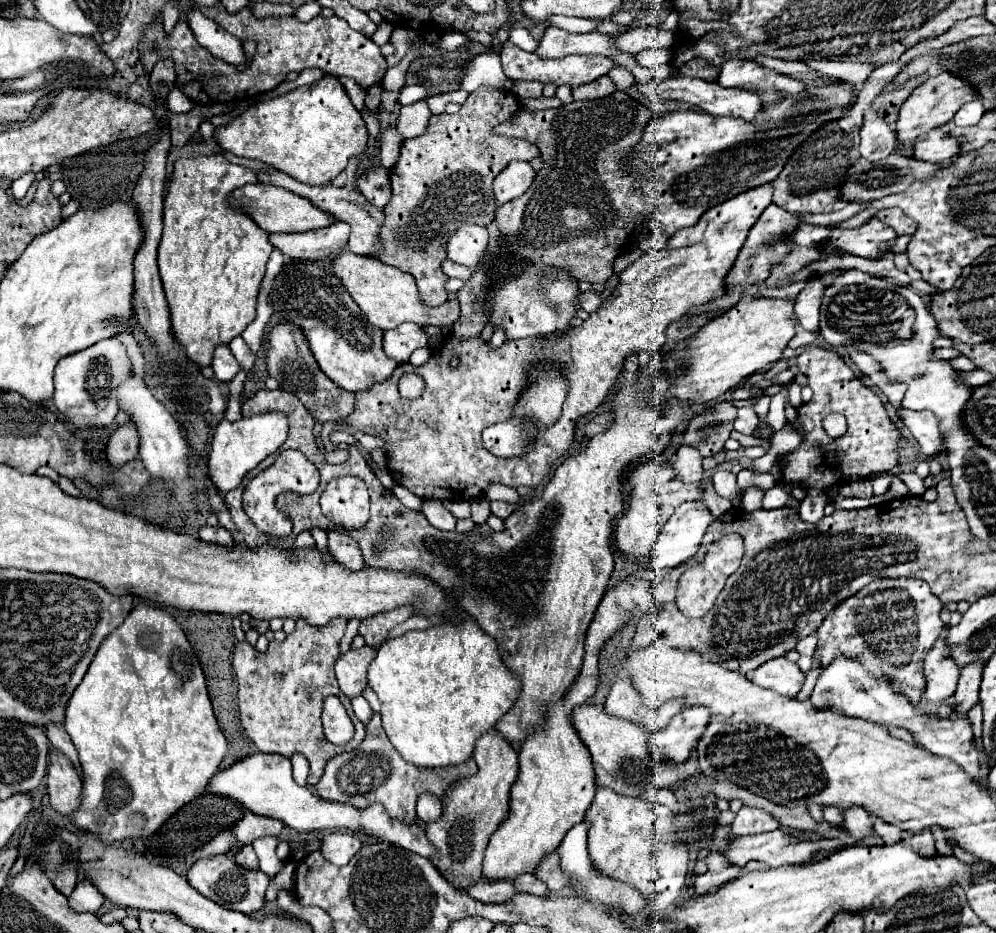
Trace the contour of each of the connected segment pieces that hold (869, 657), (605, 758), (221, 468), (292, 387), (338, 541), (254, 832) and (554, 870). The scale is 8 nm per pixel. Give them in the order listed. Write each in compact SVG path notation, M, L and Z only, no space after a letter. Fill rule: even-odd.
M883 578L883 580L873 580L867 584L859 594L847 598L841 602L821 624L817 630L819 636L819 646L817 646L817 656L823 662L823 668L839 654L847 654L851 658L857 658L865 670L869 670L875 676L887 676L893 680L893 686L901 690L905 696L909 696L913 706L919 706L923 692L925 692L925 676L923 676L923 658L931 650L933 642L941 636L943 632L943 622L939 618L943 610L943 604L933 592L929 590L929 584L919 580L919 578Z
M593 704L577 706L571 712L571 722L577 736L583 740L583 744L591 754L597 786L611 788L613 792L619 792L623 796L639 796L651 788L671 788L675 784L677 766L665 764L659 768L651 760L649 734L641 726L609 716L603 710L603 706L593 706Z
M267 412L267 414L255 414L241 418L237 422L221 420L217 426L213 438L211 438L211 450L207 458L207 476L211 476L211 482L219 492L227 494L229 490L235 490L247 472L251 472L261 460L265 460L269 454L273 454L287 438L289 426L287 416L281 412Z
M279 322L267 336L265 354L267 354L265 362L267 362L269 376L279 382L281 390L295 394L315 420L319 420L319 422L343 420L345 416L349 416L353 412L355 394L339 388L333 380L323 376L321 368L315 364L315 358L311 356L311 348L307 348L307 340L303 340L303 334L299 332L299 328L291 328L291 324L287 324L287 322Z
M335 530L329 532L329 552L335 556L339 564L343 564L349 570L357 572L363 568L363 556L359 544L343 532L335 532Z
M247 812L243 816L243 820L239 820L233 826L235 844L231 846L231 854L239 852L239 848L243 848L243 844L251 844L257 838L263 838L263 836L279 836L281 830L283 830L283 822L281 820L263 818L263 816L257 816L253 812Z
M549 854L541 864L539 868L535 870L535 876L539 880L543 880L551 892L559 892L561 888L567 886L567 876L563 876L563 870L559 868L559 856Z

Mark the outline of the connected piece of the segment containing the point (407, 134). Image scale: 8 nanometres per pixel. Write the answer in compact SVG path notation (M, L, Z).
M425 98L411 106L401 106L399 118L397 118L397 130L401 132L403 140L415 138L425 132L429 118L431 118L431 110L429 110Z

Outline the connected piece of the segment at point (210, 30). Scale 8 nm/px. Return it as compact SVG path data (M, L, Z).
M181 2L181 10L187 12L187 20L197 42L215 58L221 58L235 66L245 62L243 44L239 44L235 36L227 34L219 24L215 24L211 18L205 18L199 10L187 10L187 2Z

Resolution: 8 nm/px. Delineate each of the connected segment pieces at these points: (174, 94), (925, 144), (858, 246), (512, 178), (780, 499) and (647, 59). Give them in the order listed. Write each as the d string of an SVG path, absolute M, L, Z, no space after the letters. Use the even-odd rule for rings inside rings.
M174 88L167 97L167 108L176 114L187 113L194 106L195 103L177 88Z
M941 126L941 128L935 128L935 130L927 132L925 136L921 136L915 142L913 152L915 152L915 158L919 158L919 160L941 164L961 152L961 142L955 140L953 136L949 136L947 126Z
M877 218L853 230L843 230L843 228L831 230L831 242L837 248L843 248L853 256L863 256L863 258L883 258L889 252L887 244L893 242L895 238L897 234Z
M511 162L493 182L497 206L525 194L533 178L535 178L535 170L531 168L529 162Z
M775 485L771 490L765 492L762 507L767 510L783 507L785 506L785 500L787 500L785 490L781 486Z
M647 50L647 52L639 52L635 54L635 62L643 68L657 68L661 64L667 64L671 62L671 56L673 52L671 50Z

